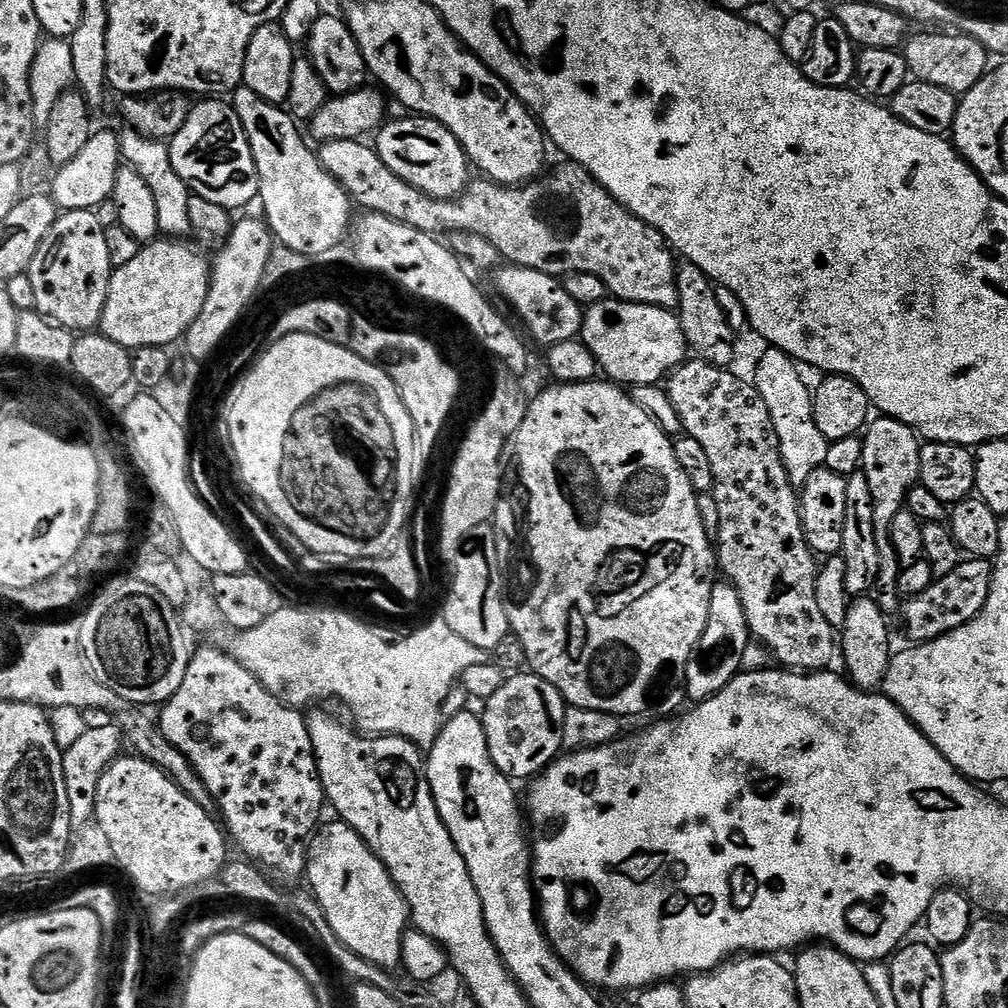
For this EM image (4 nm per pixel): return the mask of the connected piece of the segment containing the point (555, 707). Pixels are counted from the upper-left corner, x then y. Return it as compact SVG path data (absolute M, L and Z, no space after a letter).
M512 674L507 677L502 686L502 690L498 690L498 694L494 694L483 705L482 719L484 729L486 730L486 738L490 746L490 758L494 762L494 766L498 766L498 770L502 770L502 774L506 774L508 779L513 782L531 781L540 775L553 760L561 755L564 747L563 728L566 726L566 716L570 705L565 700L563 694L552 685L535 674Z

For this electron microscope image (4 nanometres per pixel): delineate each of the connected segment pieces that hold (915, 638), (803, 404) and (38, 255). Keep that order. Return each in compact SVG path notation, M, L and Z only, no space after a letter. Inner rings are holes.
M965 558L950 574L933 580L932 585L922 594L909 596L903 601L904 628L908 631L909 641L924 644L928 640L937 640L950 634L958 626L969 624L986 606L986 598L990 598L990 586L994 564L992 560Z
M768 346L763 350L765 352L756 364L754 383L758 394L762 394L762 402L766 402L766 408L774 418L786 472L790 474L792 484L802 486L814 470L824 467L830 442L822 430L818 430L818 422L814 420L814 392L810 384L808 388L807 382L800 377L801 365L781 348Z
M92 210L65 211L57 215L50 234L42 238L42 246L38 246L26 273L34 286L35 311L76 334L95 329L106 306L114 269L104 230Z

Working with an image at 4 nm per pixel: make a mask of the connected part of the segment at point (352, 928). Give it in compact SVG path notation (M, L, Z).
M325 823L313 835L308 845L306 881L308 880L309 886L312 887L309 888L311 895L315 896L316 901L319 902L330 930L334 930L336 937L344 943L345 949L351 955L361 956L362 959L369 960L371 964L376 964L379 968L395 969L395 964L397 967L404 955L404 934L410 928L408 904L386 866L372 852L363 837L349 824L335 823L328 825Z

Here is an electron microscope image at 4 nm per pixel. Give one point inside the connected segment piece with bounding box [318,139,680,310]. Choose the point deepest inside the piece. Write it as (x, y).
(566, 222)

